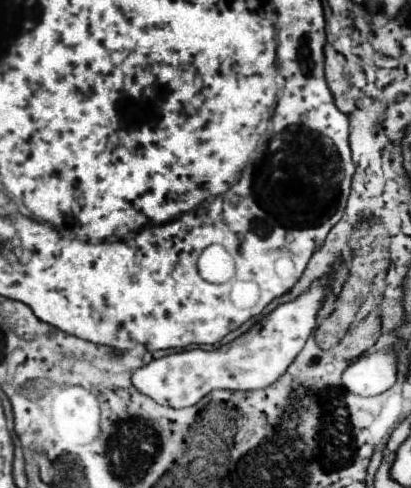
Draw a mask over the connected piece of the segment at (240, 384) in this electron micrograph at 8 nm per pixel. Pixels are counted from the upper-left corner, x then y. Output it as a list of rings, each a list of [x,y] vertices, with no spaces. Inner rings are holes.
[[[319,279],[311,285],[307,293],[291,303],[279,305],[273,313],[257,321],[247,333],[231,343],[225,343],[213,351],[189,349],[173,353],[151,361],[131,373],[133,387],[157,401],[159,405],[169,405],[173,409],[183,409],[197,405],[213,389],[231,391],[257,391],[265,389],[281,379],[293,359],[301,353],[307,337],[315,327],[315,315],[321,307],[321,299],[327,293],[327,279]]]

